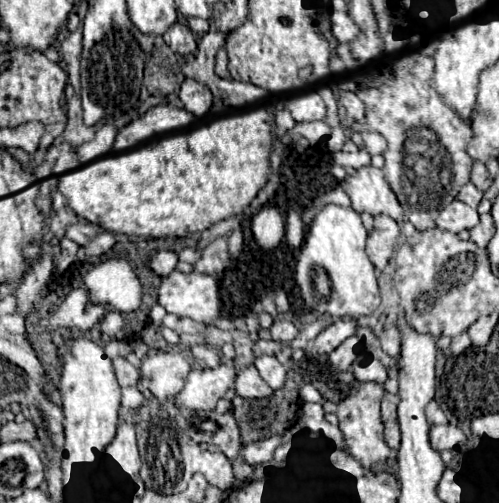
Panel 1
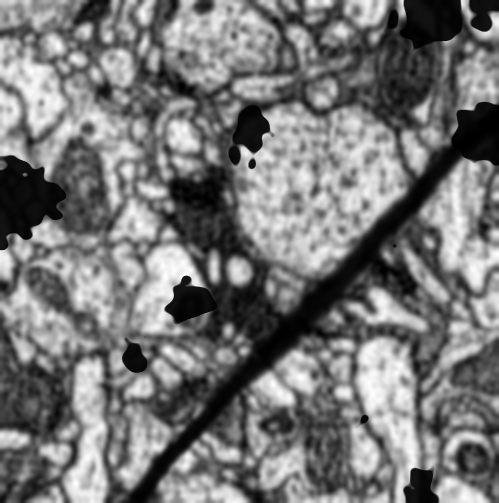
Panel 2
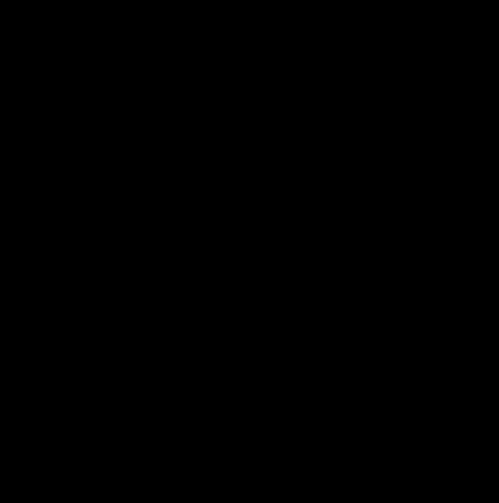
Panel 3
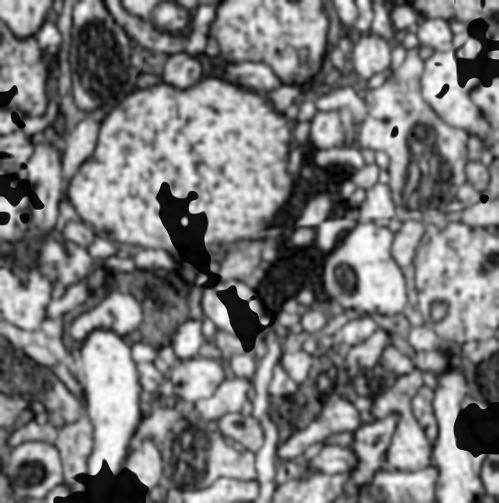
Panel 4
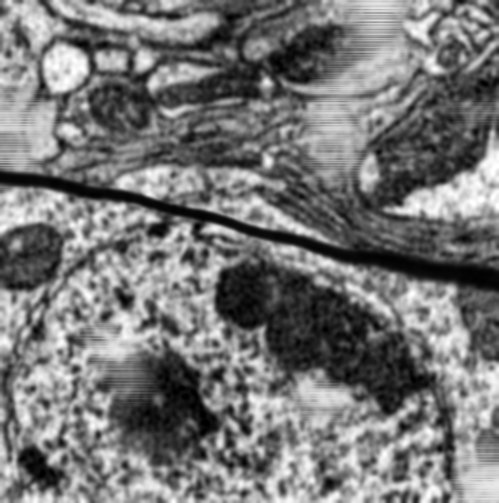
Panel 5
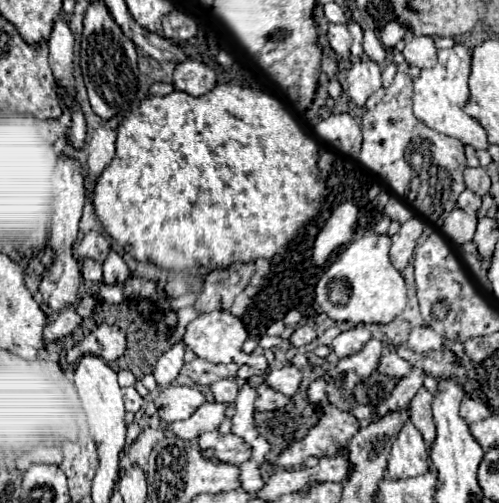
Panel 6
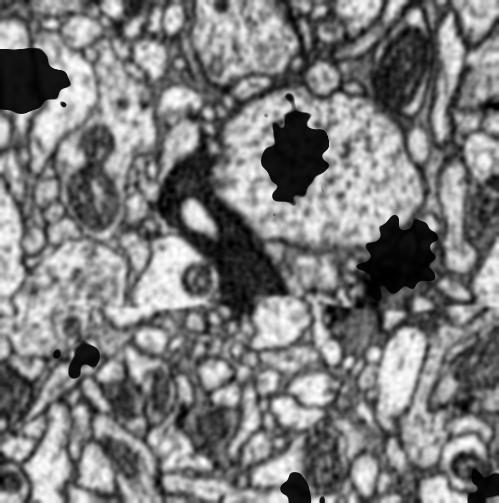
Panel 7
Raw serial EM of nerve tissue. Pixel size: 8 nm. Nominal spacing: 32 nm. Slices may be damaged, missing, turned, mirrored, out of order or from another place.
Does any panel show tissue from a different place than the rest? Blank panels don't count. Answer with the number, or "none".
5

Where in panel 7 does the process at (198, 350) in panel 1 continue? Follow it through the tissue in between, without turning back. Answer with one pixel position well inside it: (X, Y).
(267, 380)

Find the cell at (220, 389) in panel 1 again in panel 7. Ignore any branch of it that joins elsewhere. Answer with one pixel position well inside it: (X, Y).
(293, 418)

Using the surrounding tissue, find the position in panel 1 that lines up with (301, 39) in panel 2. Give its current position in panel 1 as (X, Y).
(209, 46)

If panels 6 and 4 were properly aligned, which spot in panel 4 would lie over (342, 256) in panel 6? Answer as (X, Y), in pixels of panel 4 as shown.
(347, 242)

